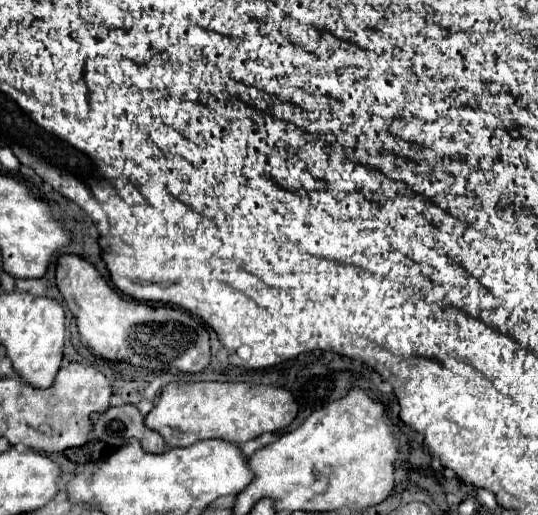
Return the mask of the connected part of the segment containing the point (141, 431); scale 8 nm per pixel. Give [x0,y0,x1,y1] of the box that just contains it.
[92,404,166,454]

